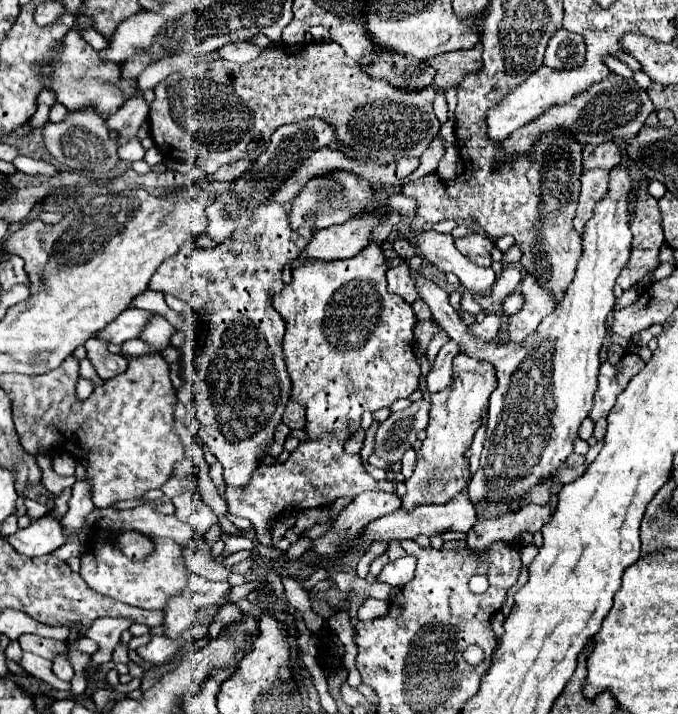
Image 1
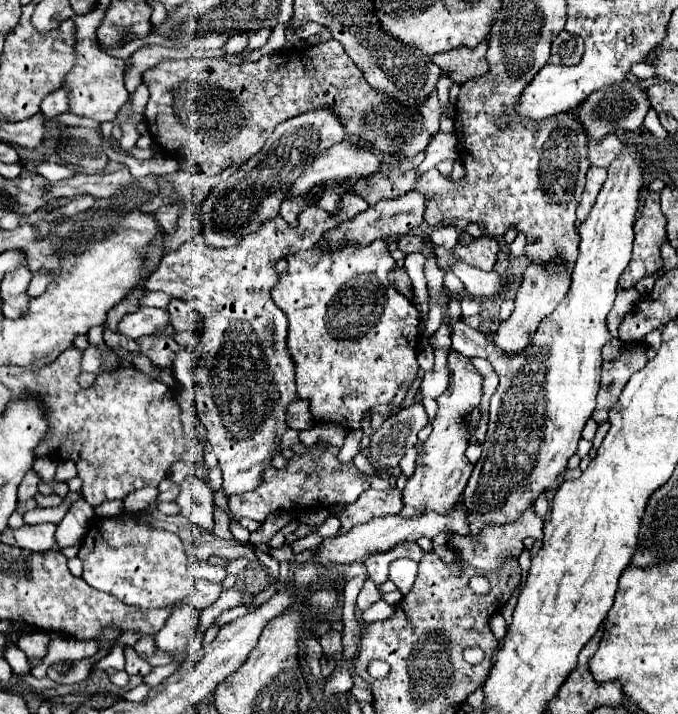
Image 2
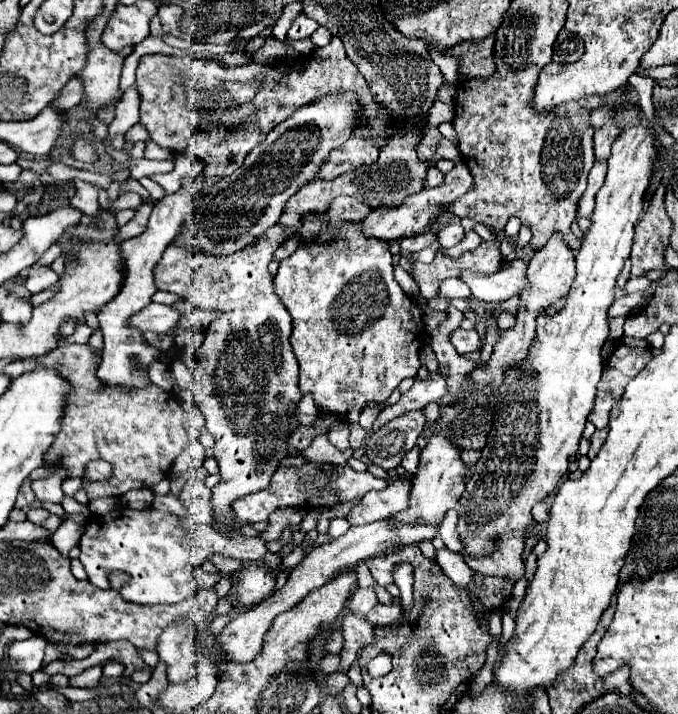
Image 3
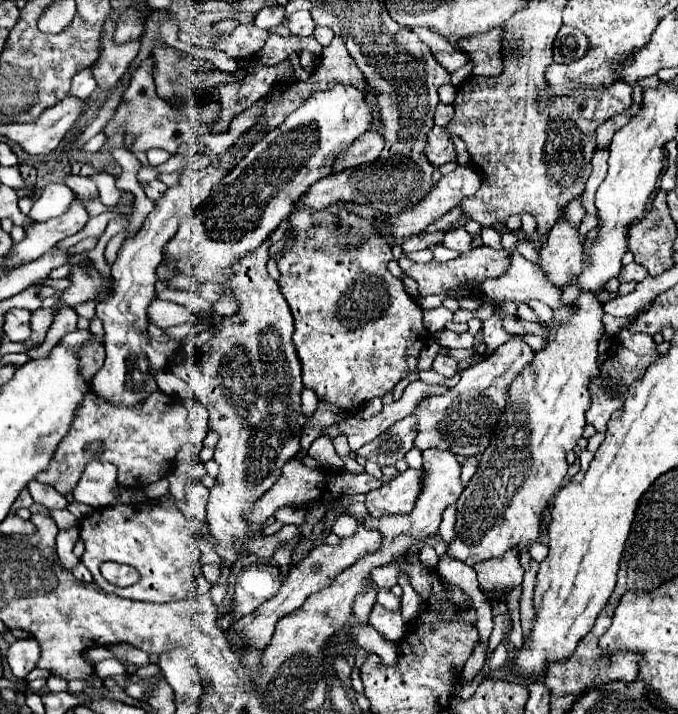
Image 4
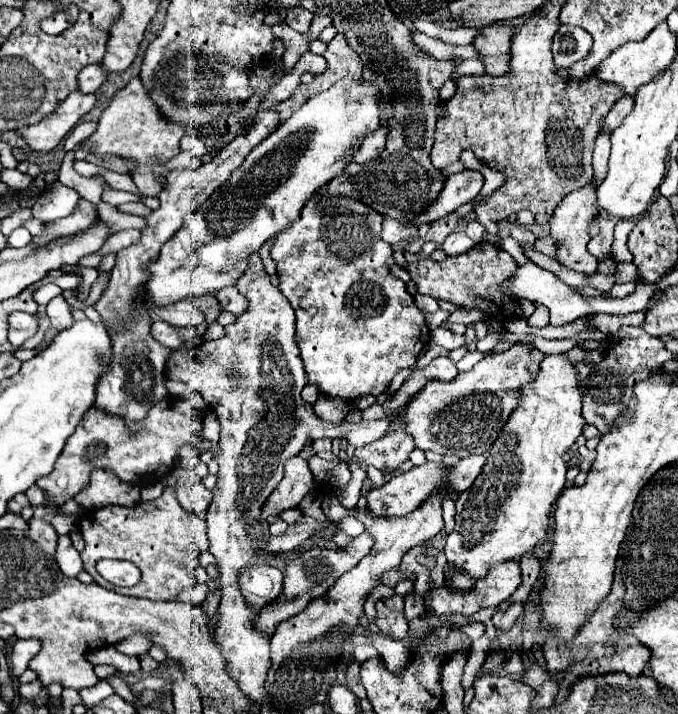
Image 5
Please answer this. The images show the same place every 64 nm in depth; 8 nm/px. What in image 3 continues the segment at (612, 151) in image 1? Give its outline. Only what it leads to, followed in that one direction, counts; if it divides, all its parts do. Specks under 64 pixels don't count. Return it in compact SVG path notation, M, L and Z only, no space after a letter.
M610 122L608 126L604 124L602 128L596 130L596 134L594 134L594 152L596 152L598 160L604 160L604 162L608 160L610 146L612 146L616 134L620 134L620 126L614 124L614 122Z

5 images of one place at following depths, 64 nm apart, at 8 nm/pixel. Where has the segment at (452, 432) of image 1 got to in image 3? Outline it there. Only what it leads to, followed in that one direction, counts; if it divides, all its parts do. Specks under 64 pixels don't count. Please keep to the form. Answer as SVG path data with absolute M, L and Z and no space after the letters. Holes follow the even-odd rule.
M454 306L447 308L447 319L430 334L430 344L438 360L438 368L444 374L450 388L448 394L440 399L440 404L454 402L456 394L460 394L460 388L466 374L474 368L472 360L466 360L460 356L449 341L452 331L460 327L464 314ZM434 434L428 439L428 444L422 448L420 454L420 464L418 464L418 472L412 478L412 494L410 494L410 508L400 512L398 517L394 517L396 522L402 524L434 524L438 526L446 514L446 510L454 508L456 502L460 500L462 492L464 492L464 478L466 478L468 470L466 464L460 460L460 450L456 450L456 446L440 436Z

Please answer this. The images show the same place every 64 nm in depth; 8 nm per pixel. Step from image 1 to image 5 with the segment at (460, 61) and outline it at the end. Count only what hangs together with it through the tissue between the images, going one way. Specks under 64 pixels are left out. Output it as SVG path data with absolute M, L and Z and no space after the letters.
M492 24L482 30L482 34L476 36L474 46L478 52L484 56L484 66L486 74L492 76L504 76L510 66L510 46L512 46L512 36L516 30L504 24Z

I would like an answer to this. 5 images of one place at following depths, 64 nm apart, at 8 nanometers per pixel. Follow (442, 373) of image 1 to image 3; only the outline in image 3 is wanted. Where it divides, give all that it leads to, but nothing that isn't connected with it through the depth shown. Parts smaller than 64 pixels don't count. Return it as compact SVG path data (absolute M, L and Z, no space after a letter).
M432 372L428 380L416 380L412 384L412 388L406 390L396 404L386 404L384 406L384 410L374 420L372 434L376 434L384 424L388 424L390 420L394 420L394 418L398 418L402 414L424 410L426 404L438 402L442 396L448 394L448 390L450 388L448 388L448 384L446 384L446 380L444 380L444 376L440 372Z

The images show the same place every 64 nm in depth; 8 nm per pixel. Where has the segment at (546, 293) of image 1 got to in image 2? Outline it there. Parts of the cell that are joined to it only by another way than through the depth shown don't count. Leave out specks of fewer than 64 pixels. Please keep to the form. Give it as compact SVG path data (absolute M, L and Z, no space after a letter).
M556 256L546 262L532 262L524 270L522 282L518 286L518 292L514 298L516 308L514 308L512 316L506 322L502 322L494 332L494 344L502 350L502 354L514 356L514 354L524 352L524 348L530 344L530 338L534 336L540 320L548 314L552 314L552 310L568 294L568 290L570 290L570 272L568 272L568 264L562 256Z

